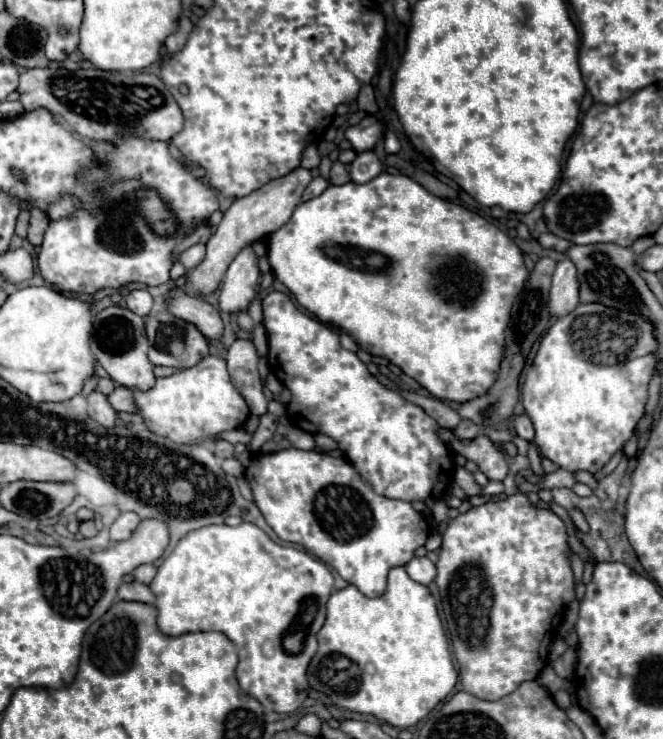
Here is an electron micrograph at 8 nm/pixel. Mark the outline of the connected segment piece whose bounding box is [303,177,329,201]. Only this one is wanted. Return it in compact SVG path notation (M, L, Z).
M315 177L315 179L307 185L307 189L305 189L305 193L303 193L303 201L309 201L309 199L321 195L321 193L327 189L327 185L329 185L329 183L327 183L323 177Z

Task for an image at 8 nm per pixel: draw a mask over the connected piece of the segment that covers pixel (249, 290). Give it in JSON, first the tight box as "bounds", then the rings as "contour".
{"bounds":[219,245,261,313],"contour":[[[247,245],[239,251],[239,255],[233,259],[233,263],[225,273],[219,307],[227,313],[247,309],[255,295],[255,285],[259,277],[261,277],[261,271],[259,271],[257,255],[253,247]]]}

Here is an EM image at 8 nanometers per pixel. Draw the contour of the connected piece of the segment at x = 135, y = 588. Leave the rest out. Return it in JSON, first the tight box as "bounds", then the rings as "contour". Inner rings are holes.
{"bounds":[117,581,155,603],"contour":[[[133,581],[133,583],[123,583],[117,591],[119,599],[123,601],[141,601],[141,603],[155,603],[155,595],[149,589],[149,585]]]}

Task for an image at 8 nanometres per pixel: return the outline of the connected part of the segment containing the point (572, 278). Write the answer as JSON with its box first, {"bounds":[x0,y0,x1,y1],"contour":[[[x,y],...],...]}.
{"bounds":[549,259,579,317],"contour":[[[563,259],[557,263],[557,269],[553,273],[553,285],[551,285],[551,297],[549,307],[551,313],[561,317],[565,313],[571,313],[579,305],[579,277],[577,267],[571,259]]]}

